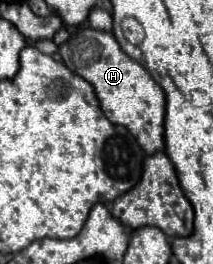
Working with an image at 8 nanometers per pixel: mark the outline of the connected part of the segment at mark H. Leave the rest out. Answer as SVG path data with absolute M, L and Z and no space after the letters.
M87 24L71 28L69 40L59 46L59 54L71 72L79 74L93 86L107 120L125 126L147 154L163 150L165 144L161 144L161 116L165 116L165 94L161 92L161 86L149 76L149 72L141 68L141 64L125 56L111 32L93 30Z

